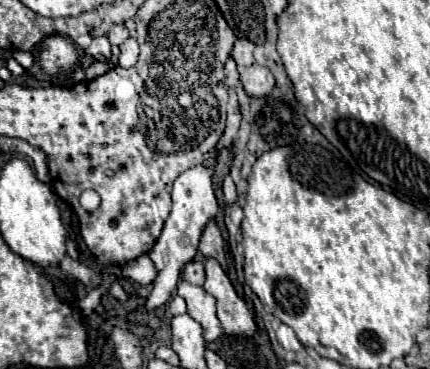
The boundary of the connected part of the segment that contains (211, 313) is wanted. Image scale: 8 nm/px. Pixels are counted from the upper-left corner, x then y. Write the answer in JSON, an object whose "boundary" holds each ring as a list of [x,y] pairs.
{"boundary":[[[181,282],[177,294],[183,296],[187,302],[187,314],[201,324],[205,340],[207,342],[217,340],[223,334],[223,328],[215,314],[215,298],[207,294],[201,286],[195,286],[189,282]]]}

